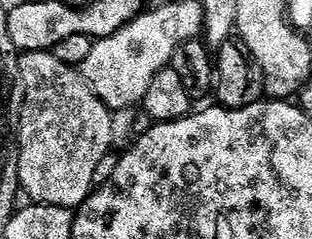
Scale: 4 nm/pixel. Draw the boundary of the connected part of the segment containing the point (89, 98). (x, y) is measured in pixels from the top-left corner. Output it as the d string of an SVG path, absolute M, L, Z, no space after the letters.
M54 51L23 53L19 66L23 80L23 112L17 130L20 190L24 194L28 193L30 200L36 205L78 210L93 192L99 164L106 159L107 152L111 149L111 136L115 133L115 125L111 122L112 110L94 93L80 70L74 65L67 65Z

